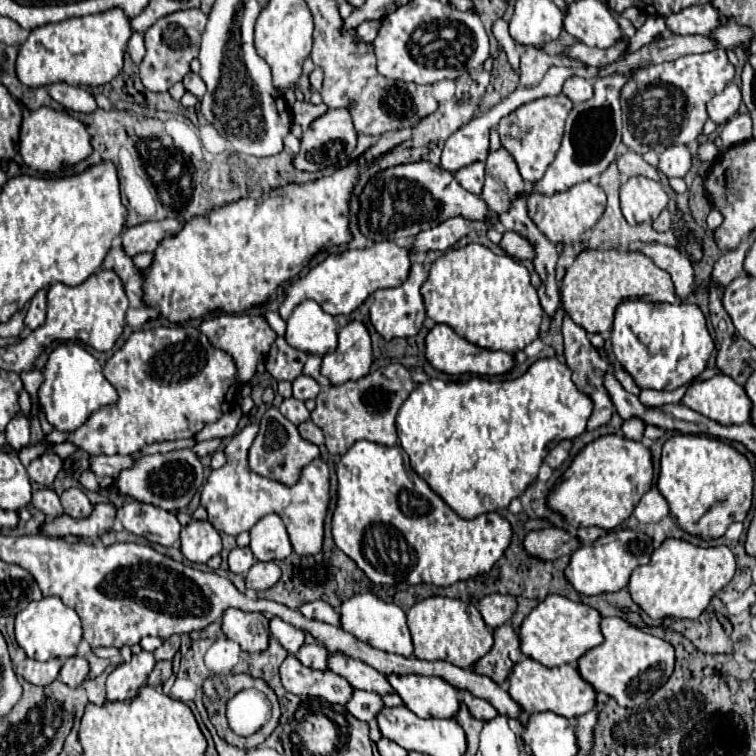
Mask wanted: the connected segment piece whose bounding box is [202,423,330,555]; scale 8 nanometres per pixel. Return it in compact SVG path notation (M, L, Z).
M246 425L232 441L226 445L226 465L212 471L204 489L202 489L202 505L208 511L208 521L214 525L216 531L226 535L238 535L242 531L250 531L264 515L276 513L282 517L294 553L298 555L316 555L322 549L324 539L324 517L330 503L330 475L328 465L322 459L310 461L304 469L300 479L294 485L284 485L280 481L272 481L254 473L248 465L248 451L258 435L258 425Z

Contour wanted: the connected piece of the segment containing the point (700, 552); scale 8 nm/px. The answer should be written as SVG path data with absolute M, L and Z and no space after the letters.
M666 539L650 557L648 565L634 569L628 591L634 603L648 613L648 617L660 621L666 617L674 619L698 619L708 607L710 599L734 577L736 559L726 547L694 547L688 541Z

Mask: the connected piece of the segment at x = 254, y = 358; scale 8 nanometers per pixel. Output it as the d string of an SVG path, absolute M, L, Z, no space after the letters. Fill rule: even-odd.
M222 313L222 315L216 315L216 317L210 317L206 319L202 325L200 325L200 331L210 337L212 345L230 353L238 365L238 379L242 383L248 383L254 379L256 375L256 365L258 365L258 359L262 359L270 345L274 343L276 339L276 333L270 329L270 325L266 323L264 317L260 315L236 315L236 313Z

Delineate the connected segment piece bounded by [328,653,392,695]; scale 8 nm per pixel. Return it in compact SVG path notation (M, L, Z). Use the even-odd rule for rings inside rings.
M328 653L328 669L342 675L354 689L374 691L378 695L392 693L388 679L360 659L352 659L342 653Z

